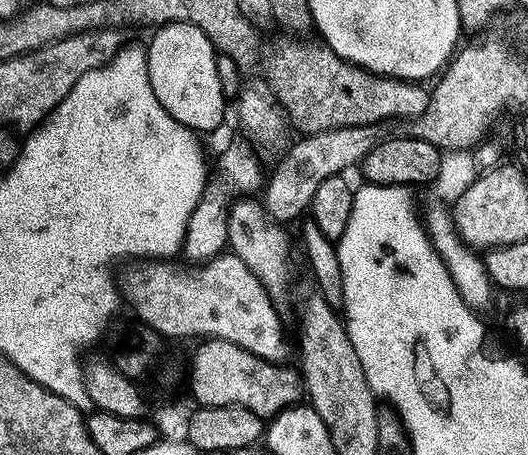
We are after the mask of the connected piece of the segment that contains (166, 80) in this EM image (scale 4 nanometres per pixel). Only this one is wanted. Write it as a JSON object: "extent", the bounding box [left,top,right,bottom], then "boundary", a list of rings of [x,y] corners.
{"extent":[146,21,226,135],"boundary":[[[170,21],[167,25],[159,26],[153,33],[156,34],[153,35],[152,42],[147,42],[146,48],[148,51],[148,74],[158,103],[162,103],[164,110],[175,119],[178,125],[184,125],[187,129],[200,135],[214,132],[224,121],[224,104],[226,104],[216,66],[218,56],[216,46],[204,34],[202,27],[191,25],[185,21]]]}

